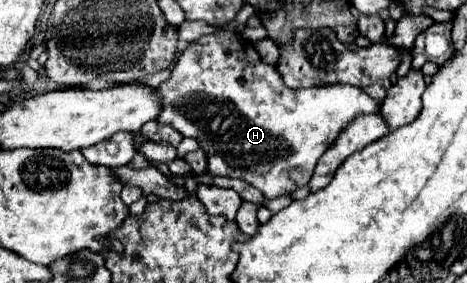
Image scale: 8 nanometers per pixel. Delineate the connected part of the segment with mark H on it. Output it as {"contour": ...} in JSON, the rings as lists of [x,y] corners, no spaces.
{"contour":[[[227,30],[191,42],[171,70],[169,80],[163,82],[159,90],[165,94],[165,110],[161,110],[157,120],[173,124],[177,132],[199,142],[207,154],[207,176],[241,178],[259,188],[265,198],[291,194],[299,186],[305,186],[313,176],[317,160],[335,142],[347,122],[361,112],[369,114],[381,108],[381,102],[373,102],[373,98],[361,94],[355,86],[317,86],[309,90],[287,88],[277,68],[261,62],[249,40]]]}

